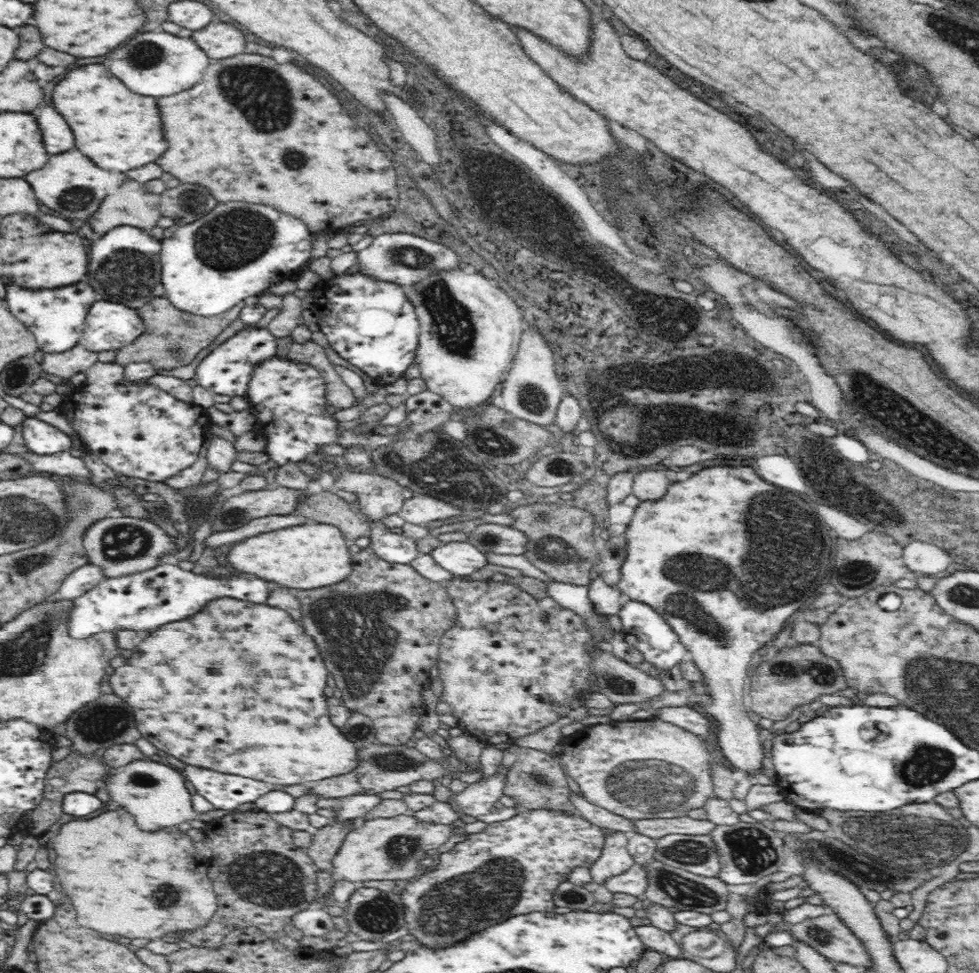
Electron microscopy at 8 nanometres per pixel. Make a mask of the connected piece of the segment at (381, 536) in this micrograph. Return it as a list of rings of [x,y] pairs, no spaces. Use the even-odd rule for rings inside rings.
[[[383,522],[372,524],[370,547],[392,565],[410,565],[420,552],[414,540],[403,534],[392,534]]]

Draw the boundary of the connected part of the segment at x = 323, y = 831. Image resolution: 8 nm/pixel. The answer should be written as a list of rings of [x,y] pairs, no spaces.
[[[357,824],[327,825],[319,828],[313,834],[311,846],[306,850],[314,865],[322,872],[332,870],[332,860],[337,850],[342,846],[346,835]]]

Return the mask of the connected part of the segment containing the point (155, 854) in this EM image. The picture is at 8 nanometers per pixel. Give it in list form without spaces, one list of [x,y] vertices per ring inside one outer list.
[[[104,812],[92,820],[74,820],[74,822],[68,822],[61,826],[58,836],[52,839],[54,848],[54,863],[52,865],[56,873],[56,881],[60,880],[64,892],[70,896],[74,908],[76,908],[77,921],[82,927],[97,931],[107,935],[115,935],[118,937],[125,937],[128,939],[147,939],[152,941],[154,939],[168,939],[175,937],[177,934],[181,934],[184,931],[194,931],[204,928],[210,922],[210,919],[216,914],[219,903],[218,896],[214,891],[214,885],[210,878],[208,878],[208,868],[200,862],[204,862],[200,858],[200,854],[196,852],[190,836],[186,836],[184,832],[178,832],[178,830],[158,830],[158,832],[142,832],[136,822],[134,822],[134,816],[132,814],[122,814],[122,812]]]

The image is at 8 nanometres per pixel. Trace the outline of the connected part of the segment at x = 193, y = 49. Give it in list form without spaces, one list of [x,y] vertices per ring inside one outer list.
[[[154,30],[138,34],[124,46],[118,46],[118,50],[106,54],[104,62],[108,64],[110,72],[120,78],[132,92],[160,98],[178,94],[198,84],[210,64],[210,58],[196,46],[196,42],[188,38],[168,34],[166,30]]]

